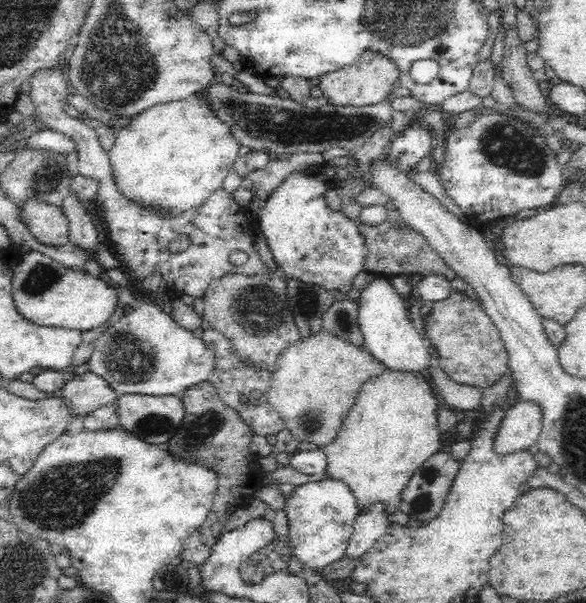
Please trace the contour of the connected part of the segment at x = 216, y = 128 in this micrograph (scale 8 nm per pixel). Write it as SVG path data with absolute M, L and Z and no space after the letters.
M216 76L186 99L151 105L138 113L126 127L116 131L115 143L108 154L116 185L126 198L177 212L199 206L222 186L223 179L233 171L232 165L241 145L231 128L216 116L208 99L208 89L219 82L219 76Z

